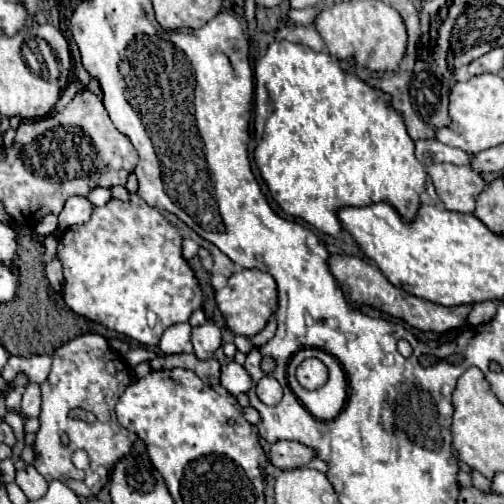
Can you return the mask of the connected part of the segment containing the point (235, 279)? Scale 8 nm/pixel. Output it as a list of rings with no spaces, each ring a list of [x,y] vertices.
[[[242,270],[228,278],[226,288],[216,292],[216,304],[230,332],[252,338],[256,336],[276,310],[276,282],[270,274],[258,270]]]

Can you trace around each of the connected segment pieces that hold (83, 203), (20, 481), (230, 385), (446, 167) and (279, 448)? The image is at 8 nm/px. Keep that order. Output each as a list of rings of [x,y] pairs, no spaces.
[[[72,196],[66,200],[64,210],[58,216],[58,226],[64,230],[74,224],[84,224],[90,220],[92,210],[94,210],[94,206],[86,196]]]
[[[26,466],[24,470],[18,470],[16,472],[16,484],[28,496],[28,500],[38,500],[48,490],[48,482],[36,472],[34,466]]]
[[[234,360],[226,364],[226,368],[222,368],[222,376],[220,376],[220,384],[230,392],[230,394],[244,394],[250,388],[250,376],[244,370],[244,366],[236,364]]]
[[[432,164],[426,168],[426,172],[430,174],[436,194],[446,210],[464,214],[474,212],[476,196],[484,188],[480,174],[456,164]]]
[[[274,442],[268,452],[268,460],[278,470],[292,470],[302,468],[314,458],[314,450],[300,444],[300,442]]]

